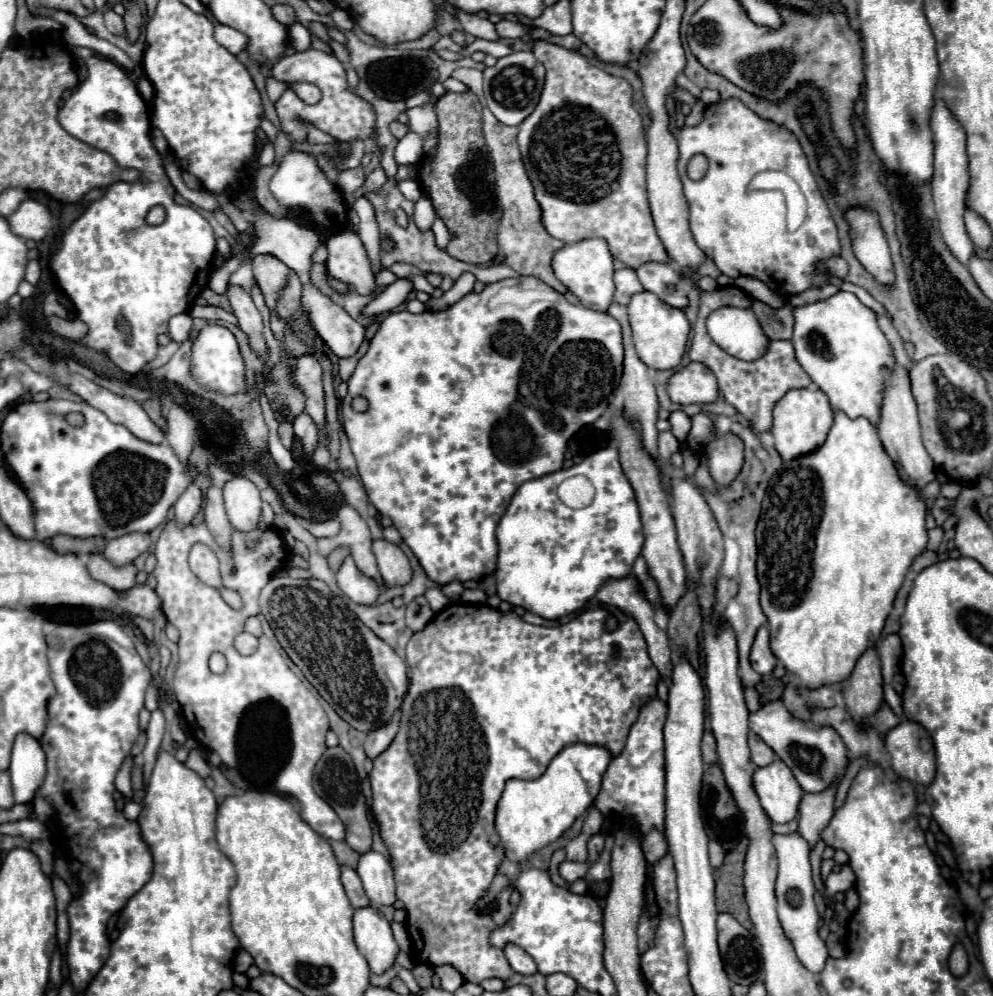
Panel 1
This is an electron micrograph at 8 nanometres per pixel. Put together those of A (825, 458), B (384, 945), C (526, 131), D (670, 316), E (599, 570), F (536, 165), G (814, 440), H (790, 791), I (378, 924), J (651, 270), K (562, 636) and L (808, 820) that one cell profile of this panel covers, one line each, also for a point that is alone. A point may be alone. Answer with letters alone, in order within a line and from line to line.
A
B I
C F
D
E
G
H
J
K
L

